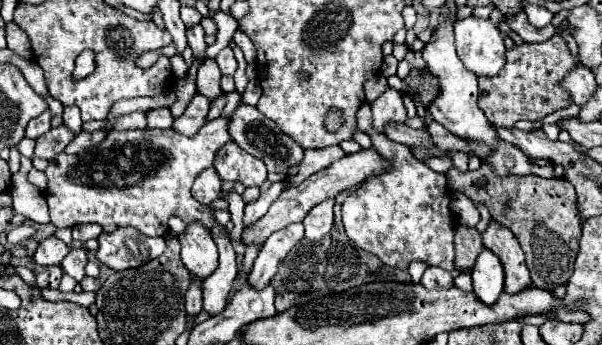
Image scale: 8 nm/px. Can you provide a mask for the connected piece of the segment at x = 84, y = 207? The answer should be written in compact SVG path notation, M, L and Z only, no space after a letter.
M220 116L198 130L194 138L186 138L172 128L166 130L128 130L108 132L108 138L82 154L58 154L46 168L48 186L44 196L48 200L50 218L56 228L96 222L104 232L134 226L146 236L164 236L168 232L168 218L180 216L184 222L200 220L210 228L212 218L226 224L226 210L210 210L192 196L194 178L212 166L214 154L230 140L228 118Z

